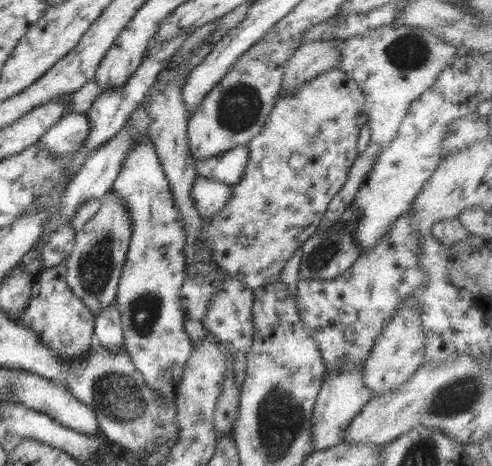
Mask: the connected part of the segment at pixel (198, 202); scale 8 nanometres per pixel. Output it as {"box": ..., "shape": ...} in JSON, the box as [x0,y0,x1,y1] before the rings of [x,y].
{"box":[190,176,232,219],"shape":[[[196,176],[190,188],[195,208],[203,219],[216,217],[228,204],[232,196],[232,185],[219,180]]]}

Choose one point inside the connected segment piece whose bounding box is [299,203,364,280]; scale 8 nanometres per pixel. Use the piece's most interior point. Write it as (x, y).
(328, 253)

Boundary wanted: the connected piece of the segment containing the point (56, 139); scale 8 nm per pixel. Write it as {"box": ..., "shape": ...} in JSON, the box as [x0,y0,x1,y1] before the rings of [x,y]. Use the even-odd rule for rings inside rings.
{"box":[38,113,91,158],"shape":[[[86,113],[65,114],[52,128],[48,128],[46,135],[43,135],[38,142],[47,147],[47,152],[55,158],[66,158],[86,143],[90,132],[91,121]]]}

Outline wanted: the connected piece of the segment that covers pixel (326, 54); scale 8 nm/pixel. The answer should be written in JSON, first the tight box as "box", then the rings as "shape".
{"box":[280,39,340,94],"shape":[[[337,39],[329,41],[304,42],[296,48],[285,66],[285,76],[280,94],[287,94],[296,86],[311,80],[322,72],[338,69],[340,62],[340,43]]]}

